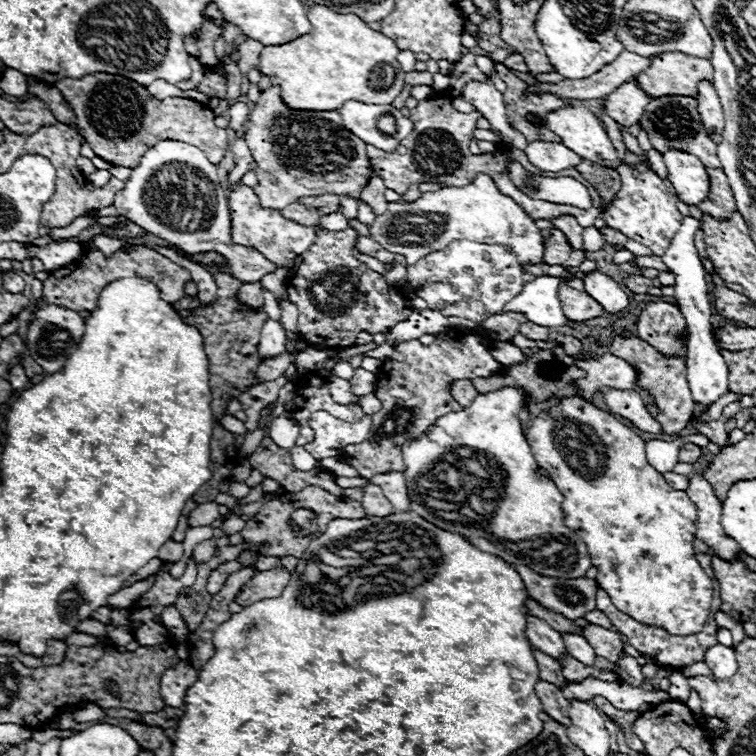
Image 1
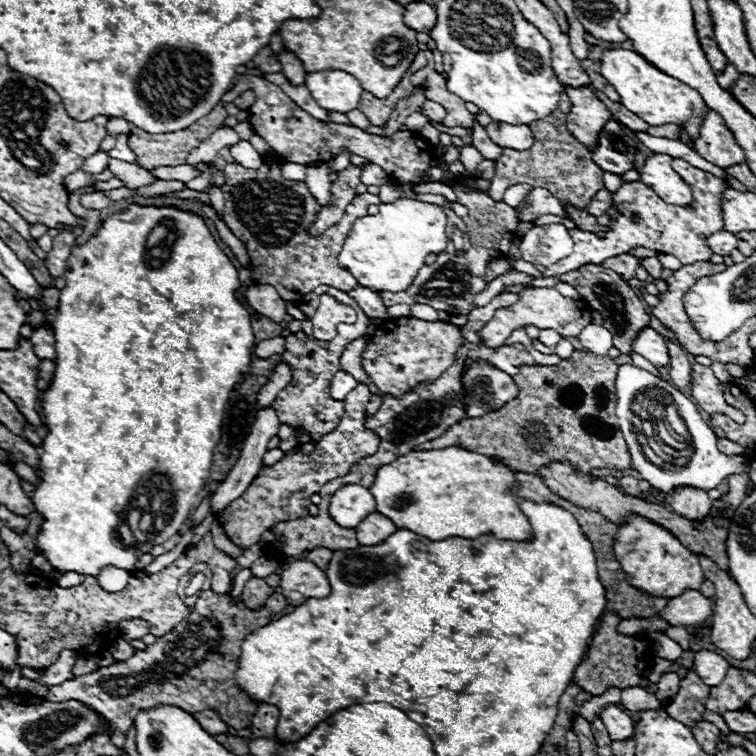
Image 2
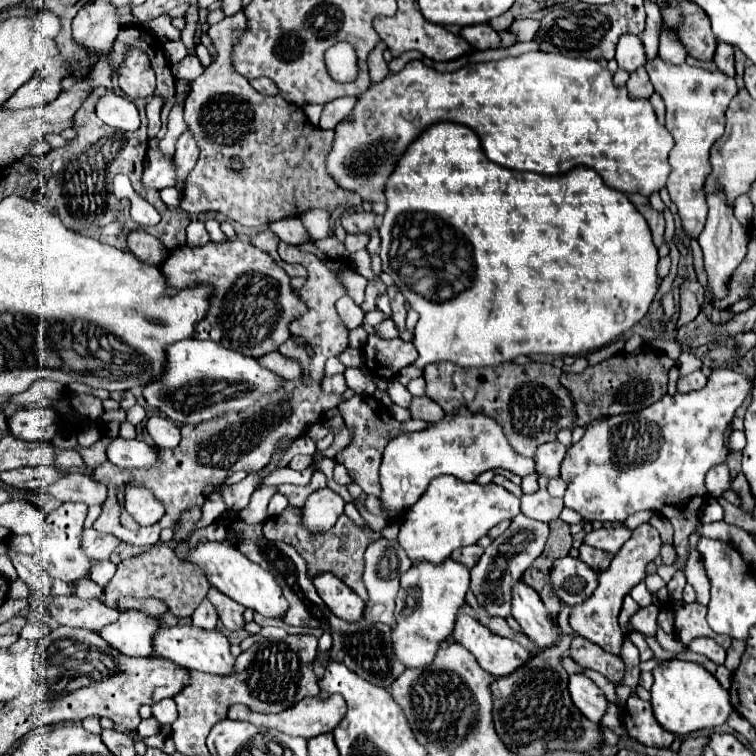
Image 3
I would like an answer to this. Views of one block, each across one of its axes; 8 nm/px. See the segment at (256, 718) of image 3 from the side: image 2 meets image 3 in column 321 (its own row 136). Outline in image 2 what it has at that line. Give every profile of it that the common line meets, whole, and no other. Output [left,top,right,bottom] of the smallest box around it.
[696,108,744,168]

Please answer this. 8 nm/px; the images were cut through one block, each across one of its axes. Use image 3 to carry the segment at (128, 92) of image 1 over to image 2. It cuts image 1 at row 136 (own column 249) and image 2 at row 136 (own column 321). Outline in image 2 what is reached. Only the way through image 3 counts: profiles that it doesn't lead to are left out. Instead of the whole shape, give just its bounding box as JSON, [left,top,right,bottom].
[128,106,226,170]

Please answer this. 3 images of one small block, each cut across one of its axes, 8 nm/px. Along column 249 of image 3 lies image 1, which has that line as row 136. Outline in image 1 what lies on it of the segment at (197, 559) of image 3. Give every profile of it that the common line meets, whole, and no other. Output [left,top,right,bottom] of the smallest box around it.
[546,104,622,168]

